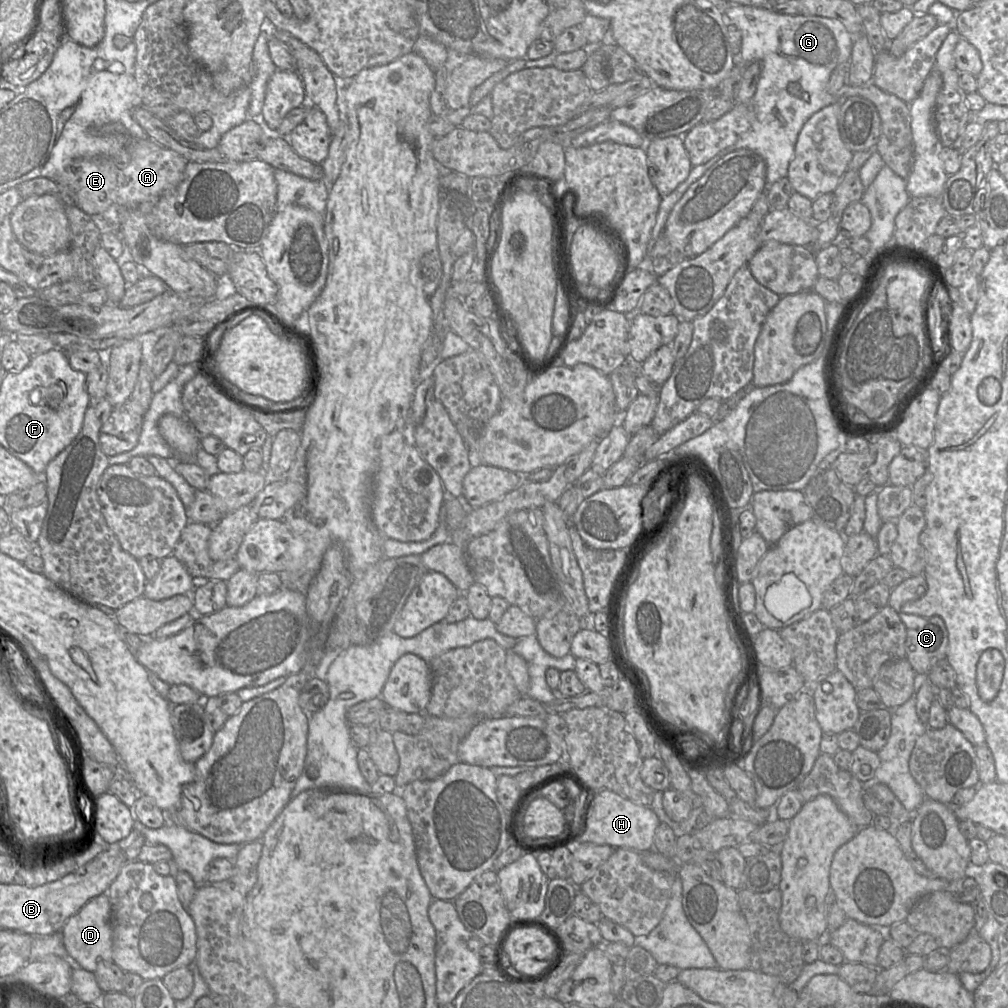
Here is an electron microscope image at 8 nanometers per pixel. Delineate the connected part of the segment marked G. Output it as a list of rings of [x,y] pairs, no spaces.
[[[729,4],[723,8],[723,14],[728,23],[736,25],[741,31],[741,51],[737,63],[746,66],[751,62],[759,61],[762,64],[757,89],[752,98],[753,122],[751,127],[740,136],[735,144],[718,152],[708,162],[693,166],[687,179],[672,193],[662,197],[656,223],[651,233],[649,251],[659,237],[664,235],[665,224],[675,204],[681,199],[689,186],[701,178],[714,163],[733,151],[743,148],[753,150],[762,156],[766,163],[766,190],[769,190],[775,182],[788,176],[788,168],[795,154],[799,133],[807,120],[822,108],[833,103],[840,103],[840,96],[830,94],[827,90],[827,85],[832,71],[838,65],[849,62],[854,42],[854,37],[840,21],[816,15],[779,14],[773,11],[769,5],[755,7]]]

